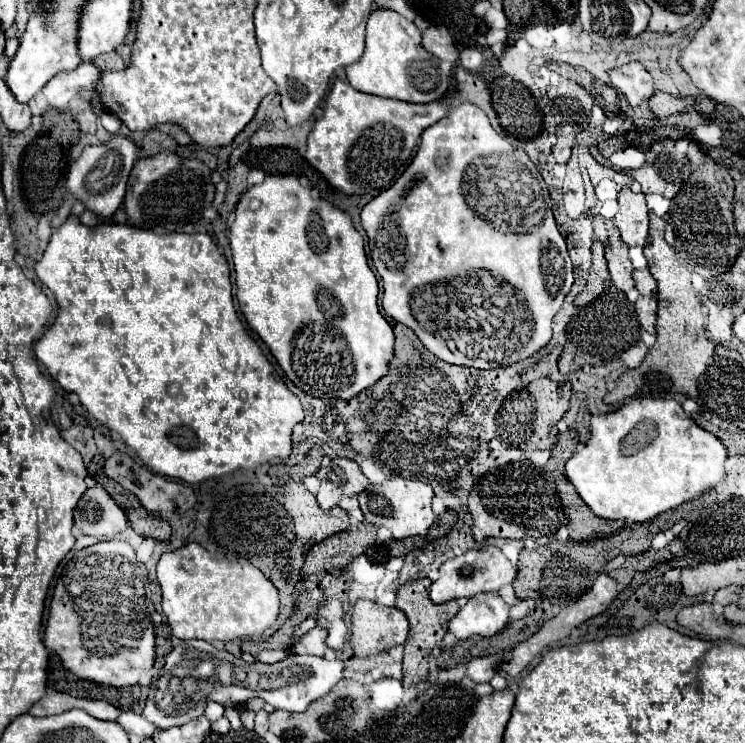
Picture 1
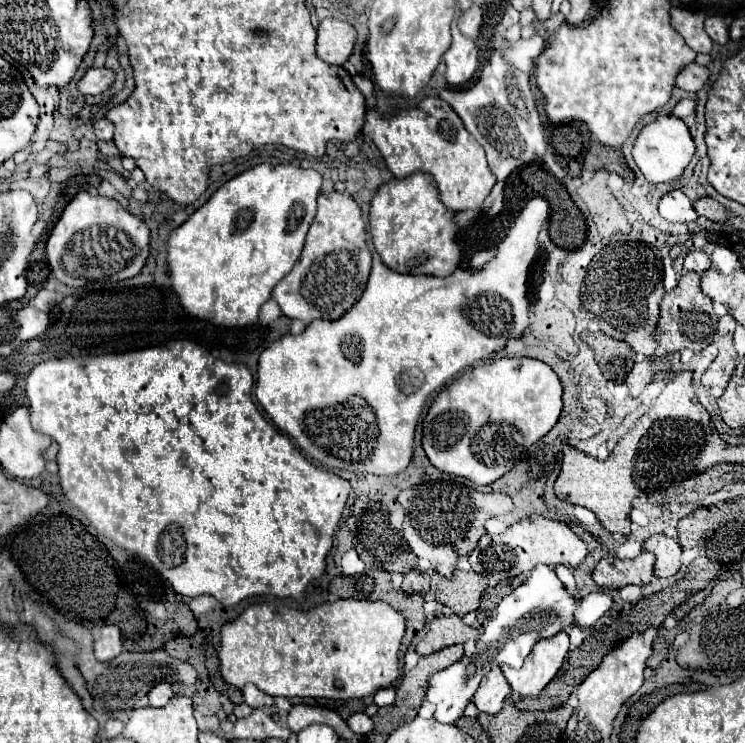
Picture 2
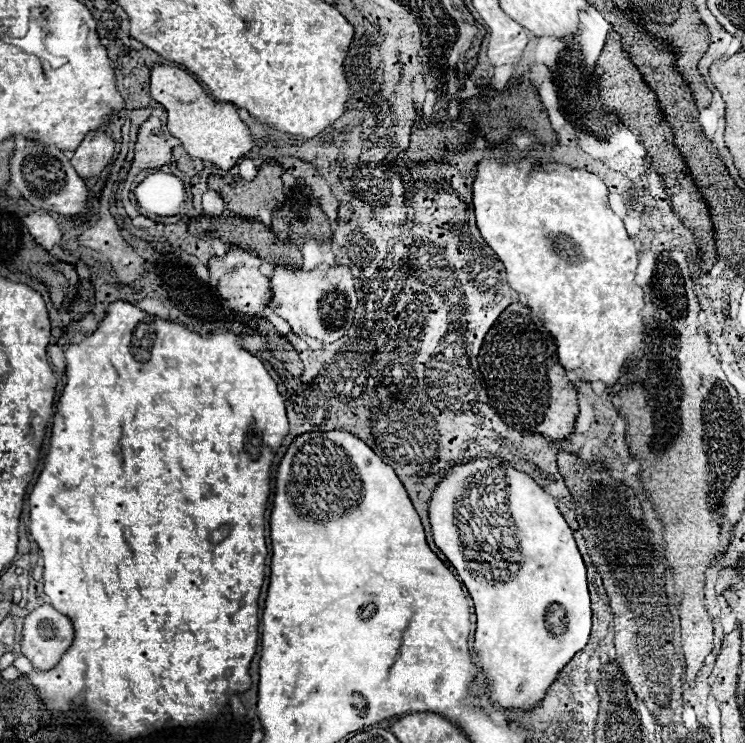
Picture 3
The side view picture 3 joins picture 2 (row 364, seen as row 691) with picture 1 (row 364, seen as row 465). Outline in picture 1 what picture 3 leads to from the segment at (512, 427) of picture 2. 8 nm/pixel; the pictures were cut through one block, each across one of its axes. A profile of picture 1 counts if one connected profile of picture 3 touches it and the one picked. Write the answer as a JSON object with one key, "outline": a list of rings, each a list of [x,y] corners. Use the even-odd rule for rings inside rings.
{"outline":[[[464,102],[456,108],[450,110],[448,116],[432,124],[422,132],[422,142],[418,146],[416,156],[404,170],[404,174],[384,192],[374,196],[364,208],[362,208],[362,228],[368,234],[368,244],[370,244],[370,256],[372,262],[382,276],[384,284],[384,296],[382,296],[382,308],[384,312],[394,318],[396,322],[408,326],[410,330],[416,332],[416,336],[422,340],[422,344],[436,354],[440,360],[448,364],[458,364],[458,366],[470,366],[470,368],[500,368],[500,366],[510,366],[514,362],[520,362],[528,356],[532,356],[536,350],[546,346],[552,338],[552,318],[560,310],[564,296],[570,292],[570,286],[574,282],[572,276],[572,260],[566,252],[566,240],[558,232],[558,226],[554,222],[554,214],[548,208],[550,196],[548,188],[538,172],[538,168],[532,164],[526,152],[514,148],[506,138],[502,138],[492,124],[488,122],[488,116],[474,104]],[[544,210],[544,216],[538,224],[530,224],[530,216],[536,212]]]}

